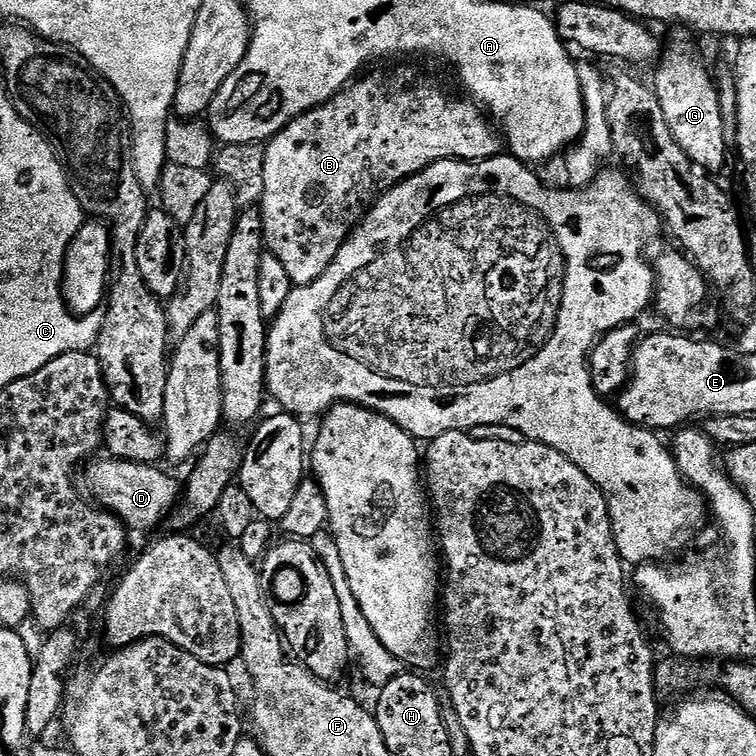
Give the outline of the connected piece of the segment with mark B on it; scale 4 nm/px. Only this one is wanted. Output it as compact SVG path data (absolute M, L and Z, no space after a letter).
M388 68L385 72L371 72L353 80L347 88L343 88L337 96L330 98L325 104L319 104L317 108L312 108L298 118L294 118L277 136L267 141L265 192L258 203L260 217L264 223L264 246L271 256L278 258L278 262L282 262L282 266L286 266L286 274L290 274L293 285L312 284L318 278L322 278L322 274L326 274L330 262L334 262L338 250L342 250L342 246L348 241L352 229L363 220L366 209L375 204L395 184L401 184L403 180L408 180L414 174L427 168L429 164L439 160L489 160L491 156L501 155L502 140L497 129L490 123L489 117L471 99L451 100L438 85L416 76L416 72L412 68Z

